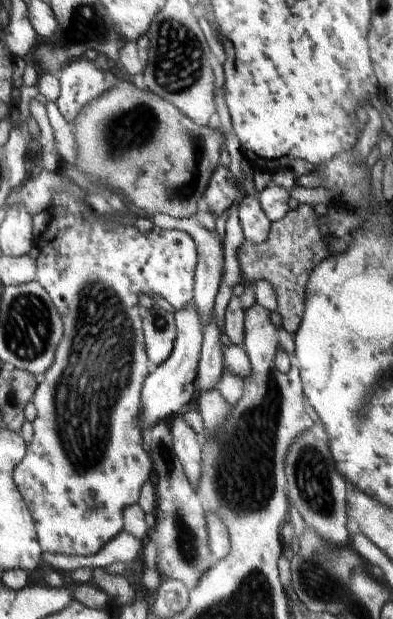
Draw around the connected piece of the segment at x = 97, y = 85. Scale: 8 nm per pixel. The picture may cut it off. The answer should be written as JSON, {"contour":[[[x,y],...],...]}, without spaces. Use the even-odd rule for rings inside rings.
{"contour":[[[86,57],[74,60],[56,77],[61,83],[61,95],[56,104],[71,129],[81,109],[119,81],[109,70],[97,69],[94,61]]]}

